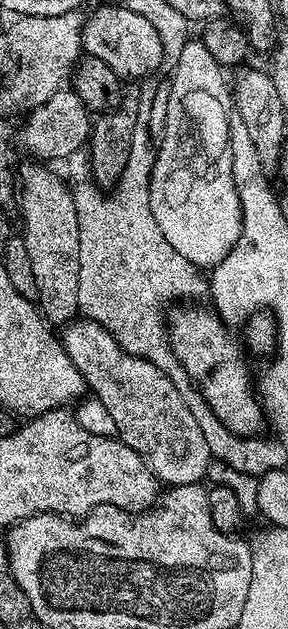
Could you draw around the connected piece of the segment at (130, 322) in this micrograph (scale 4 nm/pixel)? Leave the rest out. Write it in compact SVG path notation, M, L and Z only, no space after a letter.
M147 109L140 110L133 149L129 149L129 165L125 165L125 173L121 173L113 190L100 194L100 199L75 200L81 257L77 305L82 318L97 321L110 335L119 335L121 349L157 365L172 381L175 375L184 375L186 371L167 340L168 311L180 301L198 300L195 298L205 291L205 275L165 241L165 233L153 221L149 181L155 151L147 130L149 115Z

